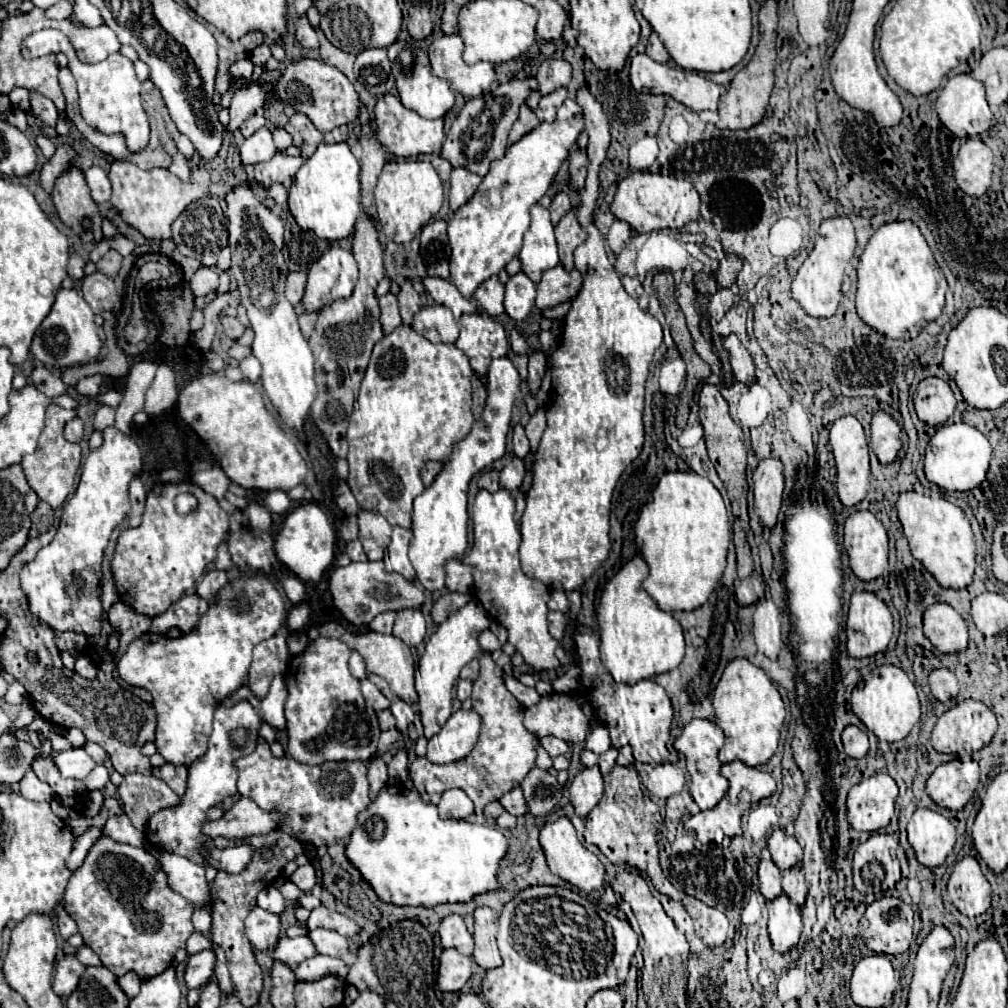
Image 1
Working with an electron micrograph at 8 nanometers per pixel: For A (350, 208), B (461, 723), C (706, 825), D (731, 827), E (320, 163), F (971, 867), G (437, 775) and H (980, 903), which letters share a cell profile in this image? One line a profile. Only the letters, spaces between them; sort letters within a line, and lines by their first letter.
A E
B
C D
F H
G

